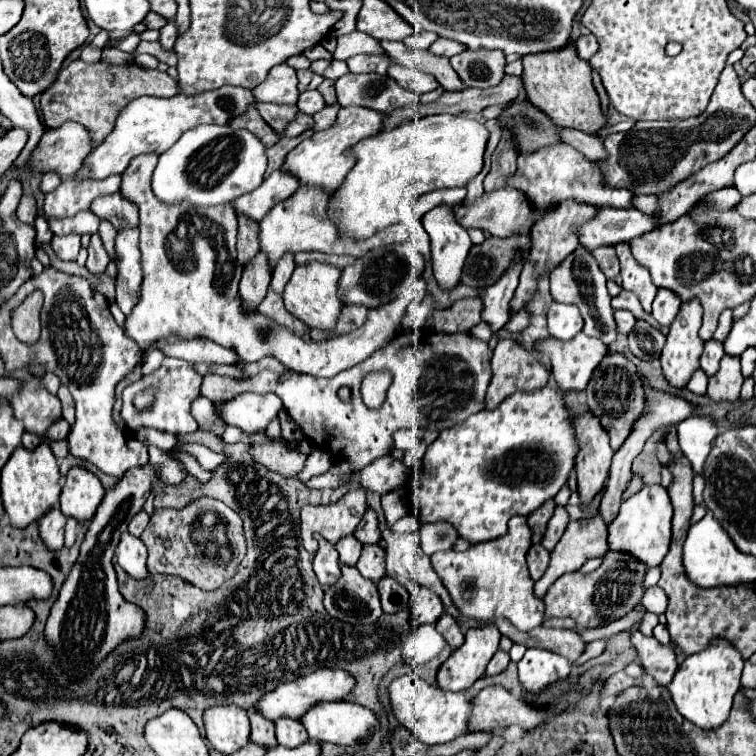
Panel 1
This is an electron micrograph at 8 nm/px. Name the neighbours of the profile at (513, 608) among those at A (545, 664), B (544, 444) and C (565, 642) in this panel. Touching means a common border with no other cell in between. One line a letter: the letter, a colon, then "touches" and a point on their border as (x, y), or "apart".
A: apart
B: touches (503, 533)
C: touches (512, 624)

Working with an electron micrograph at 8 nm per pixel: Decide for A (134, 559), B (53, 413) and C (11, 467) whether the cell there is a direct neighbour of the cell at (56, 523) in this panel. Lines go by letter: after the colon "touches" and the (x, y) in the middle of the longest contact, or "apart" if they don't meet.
A: apart
B: apart
C: touches (48, 510)

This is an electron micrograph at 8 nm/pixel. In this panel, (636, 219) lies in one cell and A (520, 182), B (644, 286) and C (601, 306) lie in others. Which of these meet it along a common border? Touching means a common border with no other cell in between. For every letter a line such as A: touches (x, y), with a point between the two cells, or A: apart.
A: touches (617, 206)
B: touches (621, 241)
C: touches (585, 247)

